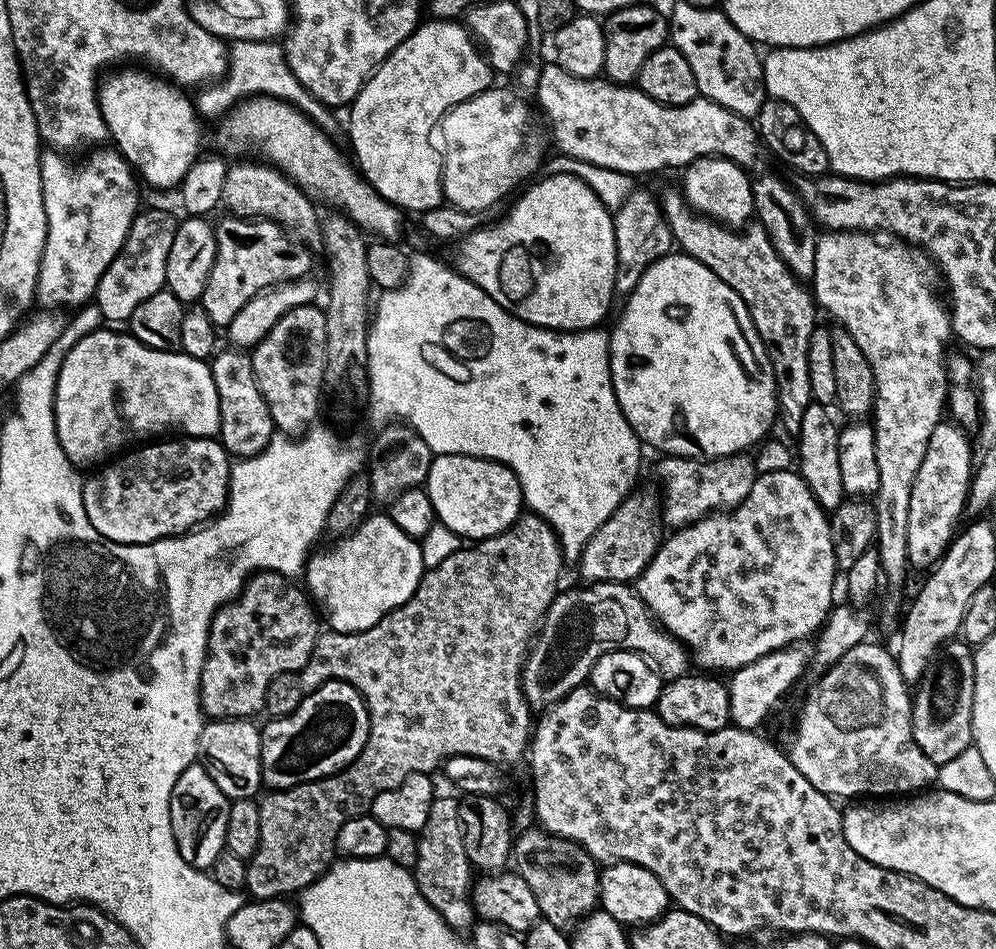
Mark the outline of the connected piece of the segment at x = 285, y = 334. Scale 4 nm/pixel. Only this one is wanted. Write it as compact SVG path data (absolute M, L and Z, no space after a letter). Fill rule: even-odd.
M303 304L278 318L274 330L262 338L262 342L251 349L250 355L254 366L254 378L266 406L270 406L270 418L276 423L276 432L293 438L303 437L309 428L317 423L316 415L320 412L320 392L324 386L324 359L326 358L326 318L325 309L316 304Z

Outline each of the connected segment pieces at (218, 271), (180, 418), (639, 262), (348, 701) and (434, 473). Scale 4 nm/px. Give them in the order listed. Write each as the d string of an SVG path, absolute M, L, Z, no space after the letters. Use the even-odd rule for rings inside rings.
M231 214L225 215L225 220L215 221L216 230L216 257L214 266L210 270L210 278L206 282L206 290L201 294L198 304L217 326L227 326L250 302L250 298L257 296L259 292L264 292L267 288L272 288L276 284L285 284L287 280L303 280L309 275L312 268L313 249L307 244L301 243L293 238L279 224L271 219L244 219Z
M97 330L80 339L66 354L60 373L56 375L56 433L72 464L99 465L121 450L149 438L164 438L169 434L212 438L219 433L218 390L214 386L212 369L205 361L190 358L179 350L163 352L151 348L127 331L104 331Z
M637 187L617 209L612 222L614 226L614 246L616 247L616 292L627 294L638 286L638 278L654 261L662 259L673 251L674 241L668 220L660 209L657 193L647 192Z
M331 680L322 686L318 686L318 690L305 695L303 702L298 706L298 710L294 710L288 716L278 716L269 719L267 722L269 723L268 725L263 725L260 728L260 779L263 787L268 790L293 788L299 784L320 780L324 776L333 776L335 772L340 772L347 764L354 762L354 758L358 758L358 754L366 746L366 738L368 737L368 707L366 707L364 700L360 697L359 690L341 680Z
M458 454L435 455L426 481L426 491L436 511L437 521L468 542L484 540L487 536L505 532L522 515L524 495L520 489L520 479L496 460L483 460L480 456Z

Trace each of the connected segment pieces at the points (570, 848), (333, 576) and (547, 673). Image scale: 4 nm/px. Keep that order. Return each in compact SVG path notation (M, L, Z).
M533 826L513 841L513 863L537 899L541 917L567 929L595 911L600 897L600 868L584 848L572 840L552 836Z
M388 514L369 515L353 532L339 537L329 548L322 548L309 555L308 563L304 565L302 580L309 597L322 613L326 624L328 619L327 627L333 632L361 632L374 626L387 612L393 612L416 593L426 571L419 543L402 534L402 530L398 530L398 526Z
M614 582L585 583L584 588L568 588L557 591L552 604L546 610L544 619L528 649L528 656L524 660L524 669L520 675L520 685L524 697L528 700L529 708L543 710L557 702L570 690L581 687L591 677L594 662L602 658L602 654L611 652L637 652L643 660L651 666L661 681L667 682L674 678L689 675L690 653L684 643L676 636L671 636L662 627L652 611L645 606L635 587L628 584Z

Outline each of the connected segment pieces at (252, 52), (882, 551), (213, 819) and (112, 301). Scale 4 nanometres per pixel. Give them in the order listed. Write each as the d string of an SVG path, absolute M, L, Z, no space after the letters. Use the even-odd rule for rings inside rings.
M241 38L231 45L228 54L228 70L219 83L203 89L204 100L197 99L195 101L197 113L201 117L216 116L215 118L220 118L233 106L250 96L268 96L294 105L306 113L311 120L316 121L316 125L324 132L335 133L337 113L327 104L323 104L321 100L316 100L304 89L302 82L298 82L298 78L294 76L284 57L283 43L271 44L268 40L248 39L252 38Z
M829 232L817 239L814 274L810 281L814 299L821 309L828 308L837 325L843 326L866 354L876 383L874 427L878 454L878 490L874 497L876 538L874 547L880 559L880 570L886 584L900 588L910 573L906 537L910 530L910 490L934 426L942 422L948 398L948 339L953 339L952 317L936 293L938 272L931 259L919 247L904 243L891 234L875 232Z
M199 762L186 766L182 774L178 774L178 782L174 782L174 790L170 794L170 826L174 830L174 842L178 846L178 854L186 858L192 868L211 869L218 854L225 851L226 818L230 801L222 790L206 774Z
M147 208L136 213L122 250L98 282L94 302L102 310L105 321L127 321L150 294L158 294L165 287L166 258L170 258L170 246L174 246L178 220L164 208Z

